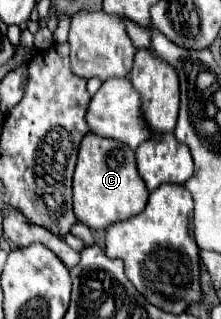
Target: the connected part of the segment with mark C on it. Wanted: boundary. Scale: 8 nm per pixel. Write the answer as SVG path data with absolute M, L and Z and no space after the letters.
M93 132L85 134L79 146L79 158L73 176L73 212L77 220L91 230L105 230L109 228L109 224L127 220L129 216L143 212L147 198L149 190L137 174L133 150L117 140L101 138Z

